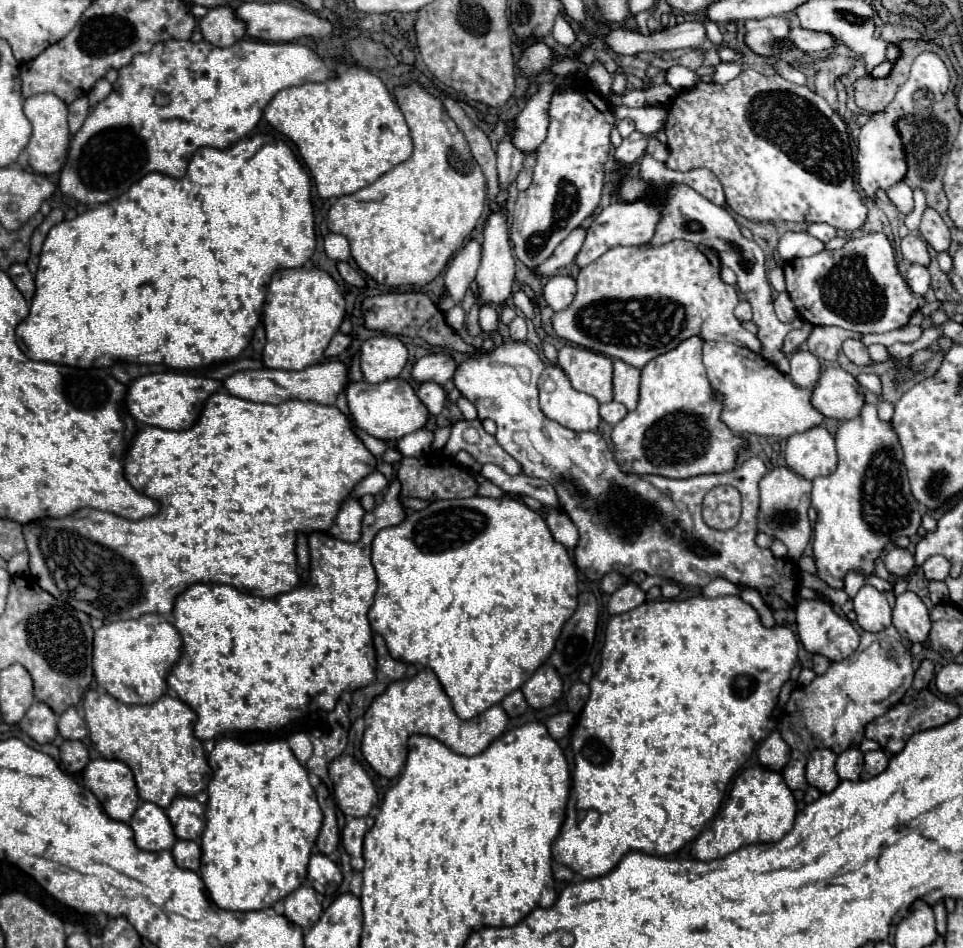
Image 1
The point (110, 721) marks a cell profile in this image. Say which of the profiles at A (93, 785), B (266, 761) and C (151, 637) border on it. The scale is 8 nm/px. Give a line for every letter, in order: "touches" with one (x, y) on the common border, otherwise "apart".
A: touches (129, 769)
B: touches (211, 771)
C: touches (130, 704)

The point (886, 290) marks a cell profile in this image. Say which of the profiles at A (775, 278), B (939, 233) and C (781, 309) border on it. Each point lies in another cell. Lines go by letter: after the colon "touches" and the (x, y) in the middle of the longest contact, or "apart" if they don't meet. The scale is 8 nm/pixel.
A: touches (784, 278)
B: apart
C: touches (793, 303)

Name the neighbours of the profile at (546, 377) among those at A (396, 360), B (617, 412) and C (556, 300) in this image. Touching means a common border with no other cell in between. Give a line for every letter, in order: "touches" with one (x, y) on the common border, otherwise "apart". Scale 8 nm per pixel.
A: apart
B: touches (598, 412)
C: apart

